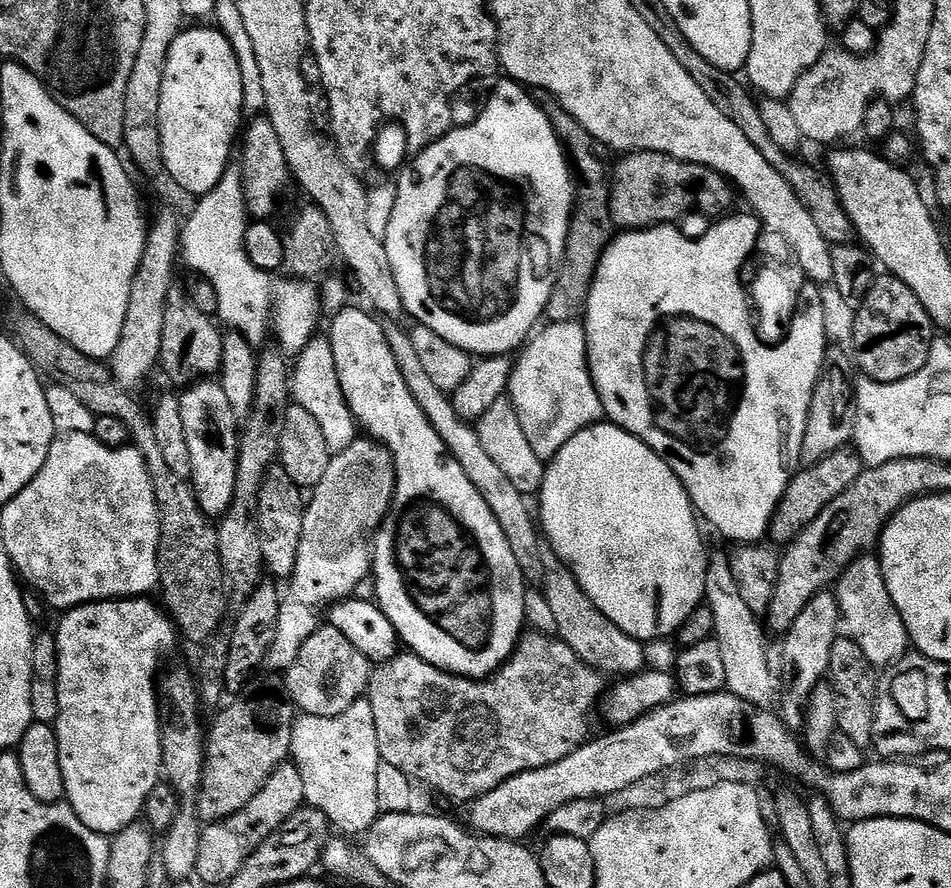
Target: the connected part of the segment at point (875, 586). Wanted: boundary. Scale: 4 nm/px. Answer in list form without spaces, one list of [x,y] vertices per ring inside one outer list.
[[[865,554],[850,565],[834,586],[834,595],[840,607],[840,619],[850,639],[862,648],[863,654],[876,670],[891,669],[910,652],[908,631],[886,590],[886,578],[875,555]]]

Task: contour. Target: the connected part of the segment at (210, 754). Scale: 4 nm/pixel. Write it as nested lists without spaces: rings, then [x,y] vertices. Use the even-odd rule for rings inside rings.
[[[260,692],[257,696],[236,700],[213,724],[211,721],[206,732],[200,795],[196,797],[196,815],[201,821],[215,822],[238,814],[238,810],[242,810],[242,806],[246,806],[246,802],[250,802],[250,798],[254,798],[254,794],[258,794],[258,790],[262,790],[262,786],[266,786],[266,782],[291,757],[292,731],[298,712],[281,693],[280,696],[276,692]]]

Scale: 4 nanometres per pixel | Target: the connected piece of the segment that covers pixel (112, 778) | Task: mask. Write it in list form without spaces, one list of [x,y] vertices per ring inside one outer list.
[[[125,598],[122,600],[98,600],[95,604],[82,604],[78,608],[67,609],[61,615],[64,617],[61,618],[60,625],[56,628],[56,657],[54,657],[56,696],[54,695],[54,700],[58,705],[60,721],[55,721],[54,727],[58,736],[58,758],[62,762],[66,803],[74,810],[74,814],[78,814],[78,818],[85,826],[99,832],[101,836],[109,838],[141,819],[144,804],[162,780],[164,755],[162,754],[162,734],[160,733],[160,702],[156,663],[175,646],[176,640],[178,641],[178,629],[175,623],[159,607],[156,609],[150,601],[151,599],[148,598]]]

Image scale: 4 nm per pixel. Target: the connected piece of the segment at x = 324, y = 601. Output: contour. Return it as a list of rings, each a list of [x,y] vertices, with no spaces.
[[[358,438],[346,450],[333,455],[322,482],[311,489],[310,499],[304,509],[304,521],[300,531],[300,543],[296,546],[296,569],[290,574],[292,589],[286,592],[286,599],[280,606],[280,617],[276,637],[268,651],[267,667],[283,673],[298,658],[298,650],[321,627],[320,611],[331,609],[333,604],[347,600],[364,579],[369,579],[374,568],[374,545],[376,533],[384,527],[384,519],[392,509],[396,493],[396,463],[383,444],[371,438]]]

